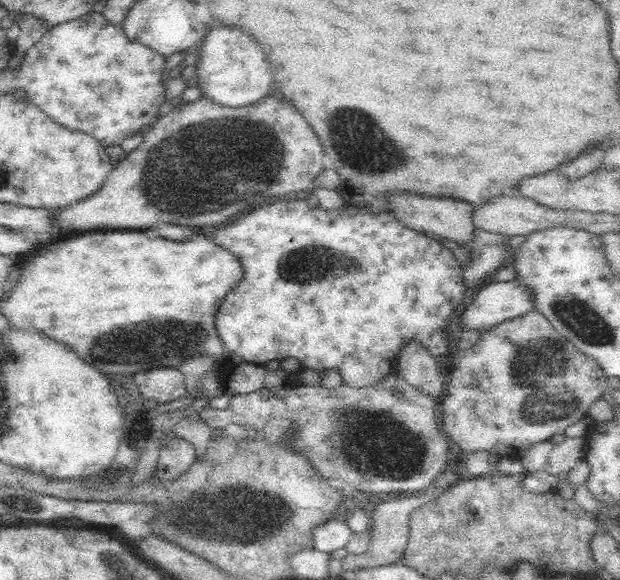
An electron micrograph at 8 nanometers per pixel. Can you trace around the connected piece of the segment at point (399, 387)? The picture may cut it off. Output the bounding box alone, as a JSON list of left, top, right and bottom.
[199,376,451,495]

